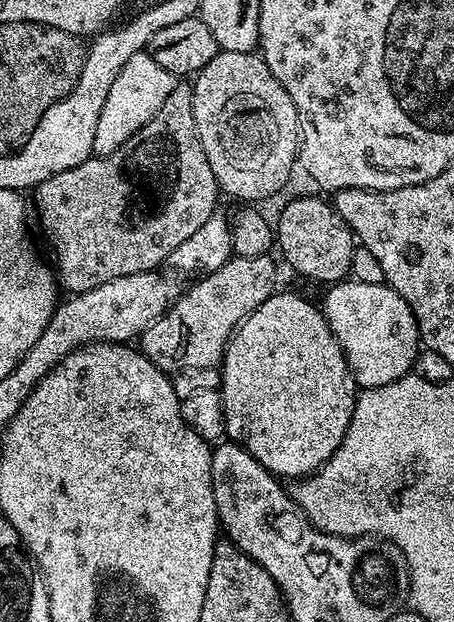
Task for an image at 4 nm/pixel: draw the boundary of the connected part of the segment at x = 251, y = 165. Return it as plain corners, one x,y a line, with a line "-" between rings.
218,51
211,63
195,74
191,84
199,143
203,143
207,163
211,163
211,171
215,171
220,192
238,197
241,203
261,203
257,201
275,196
288,183
293,165
295,169
299,161
299,126
295,103
291,103
291,95
287,95
279,79
271,75
267,63
256,52

